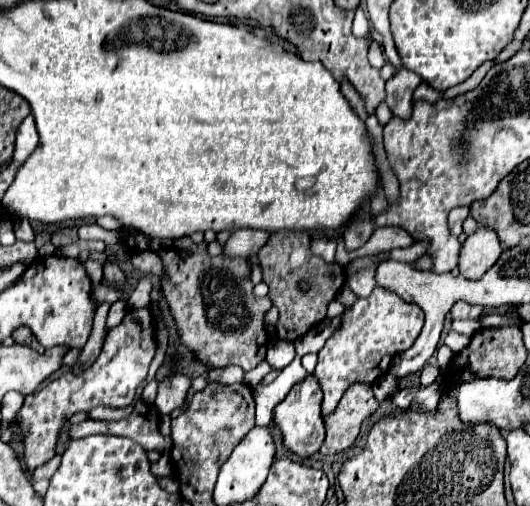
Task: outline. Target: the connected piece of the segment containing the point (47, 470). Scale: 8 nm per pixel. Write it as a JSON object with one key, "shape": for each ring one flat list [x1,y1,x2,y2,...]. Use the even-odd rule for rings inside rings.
{"shape":[[56,454,50,462,46,462,44,466,38,466,36,470,34,470,34,474,32,474,32,480,42,480,42,478,50,478,54,472,56,472,56,468,58,468,58,464,60,464,60,454]]}

